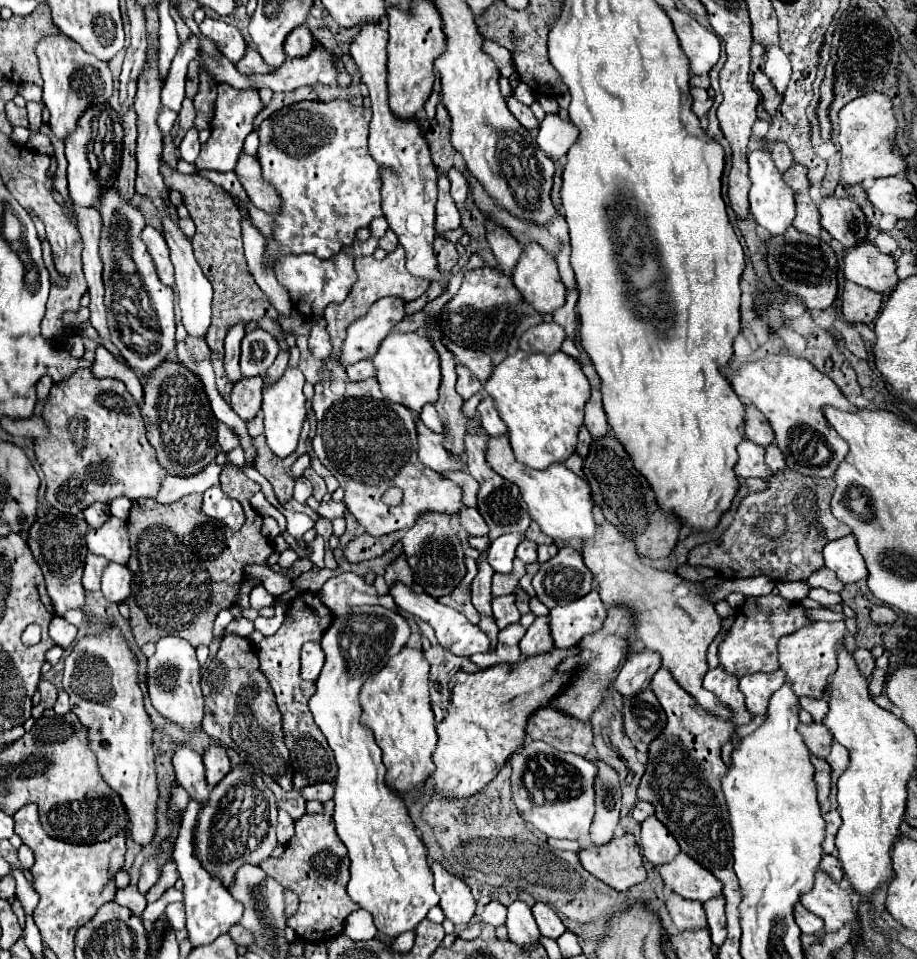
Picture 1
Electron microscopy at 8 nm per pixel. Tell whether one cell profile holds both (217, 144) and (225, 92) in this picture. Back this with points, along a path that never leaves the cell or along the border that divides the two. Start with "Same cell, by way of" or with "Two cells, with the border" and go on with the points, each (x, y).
Same cell, by way of (222, 150), (226, 123)

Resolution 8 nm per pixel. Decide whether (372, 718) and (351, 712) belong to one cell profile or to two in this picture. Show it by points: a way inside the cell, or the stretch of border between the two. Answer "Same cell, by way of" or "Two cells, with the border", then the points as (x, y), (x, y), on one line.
Two cells, with the border (382, 757), (382, 750), (378, 747), (372, 730), (368, 729), (361, 722), (360, 689), (366, 682), (366, 679), (371, 677)

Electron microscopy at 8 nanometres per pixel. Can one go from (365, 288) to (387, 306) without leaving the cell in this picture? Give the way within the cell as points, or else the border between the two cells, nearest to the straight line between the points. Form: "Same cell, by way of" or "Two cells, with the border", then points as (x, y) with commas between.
Two cells, with the border (344, 341), (347, 328), (356, 319), (365, 315), (370, 310), (370, 307), (378, 302), (378, 299), (392, 296), (404, 299), (405, 302)

